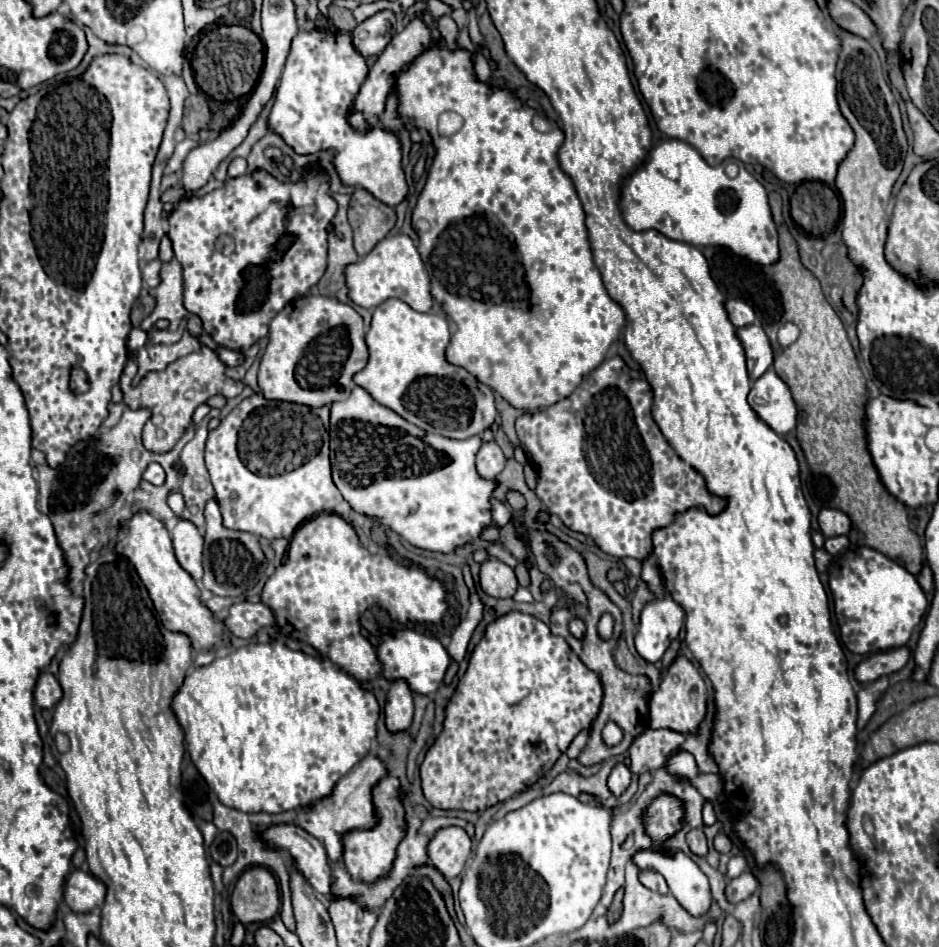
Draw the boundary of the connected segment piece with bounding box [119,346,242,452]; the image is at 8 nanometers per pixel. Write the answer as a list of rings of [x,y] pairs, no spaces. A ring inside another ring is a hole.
[[[202,346],[198,352],[182,356],[176,362],[168,364],[162,372],[150,372],[148,376],[142,378],[138,386],[133,386],[132,381],[137,373],[137,363],[133,359],[128,359],[119,382],[124,392],[124,402],[130,408],[150,408],[152,410],[152,418],[146,422],[146,428],[142,432],[144,446],[152,452],[172,450],[172,446],[178,442],[178,438],[186,432],[188,424],[192,422],[192,414],[196,406],[200,406],[214,394],[234,398],[242,390],[242,384],[226,378],[224,370],[226,370],[226,364],[222,364],[216,352]],[[202,386],[206,386],[204,392],[202,392]]]

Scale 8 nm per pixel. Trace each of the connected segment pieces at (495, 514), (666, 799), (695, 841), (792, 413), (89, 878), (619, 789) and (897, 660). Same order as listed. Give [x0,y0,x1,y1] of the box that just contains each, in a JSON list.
[[492,502,512,526],[642,792,686,852],[686,828,708,856],[748,368,798,436],[64,868,106,912],[608,762,632,796],[854,646,910,684]]

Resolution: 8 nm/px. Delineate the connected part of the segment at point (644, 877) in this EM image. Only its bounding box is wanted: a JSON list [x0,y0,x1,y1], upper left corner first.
[640,870,666,886]

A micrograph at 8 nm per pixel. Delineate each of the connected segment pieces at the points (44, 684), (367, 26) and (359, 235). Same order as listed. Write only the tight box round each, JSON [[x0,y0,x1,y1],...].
[[34,672,62,710],[352,10,396,58],[348,188,396,256]]

